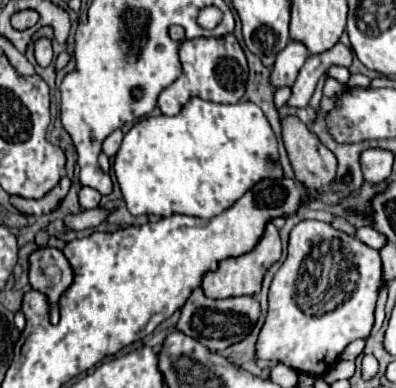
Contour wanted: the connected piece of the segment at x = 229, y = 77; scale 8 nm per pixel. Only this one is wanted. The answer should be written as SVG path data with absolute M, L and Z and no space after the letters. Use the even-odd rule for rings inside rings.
M172 26L169 35L173 40L181 41L179 57L183 73L175 83L165 87L159 95L159 109L163 115L177 115L189 97L201 97L213 103L237 103L243 97L247 59L233 33L209 39L207 37L185 39L184 29L181 26Z

